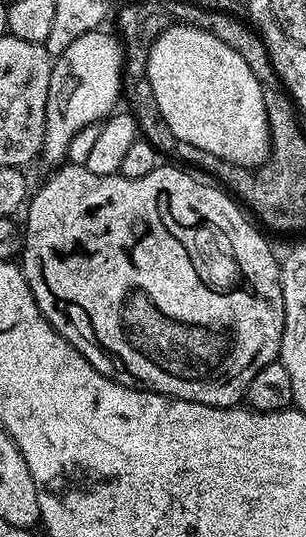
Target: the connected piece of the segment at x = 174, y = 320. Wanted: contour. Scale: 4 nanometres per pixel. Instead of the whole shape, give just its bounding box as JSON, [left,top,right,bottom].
[21,162,283,407]

